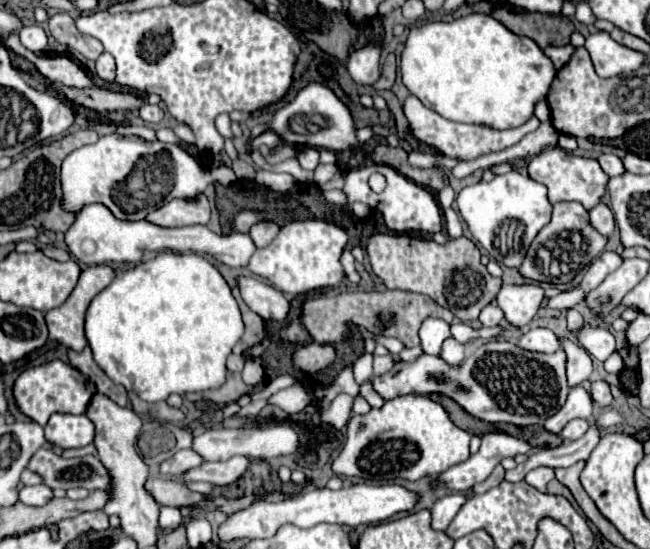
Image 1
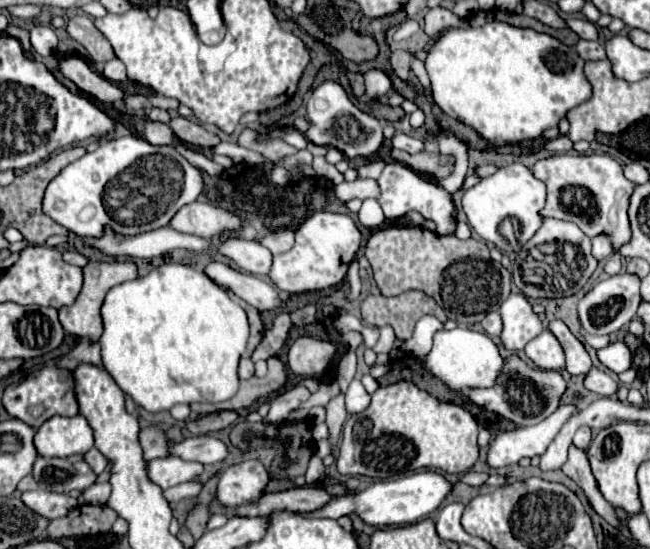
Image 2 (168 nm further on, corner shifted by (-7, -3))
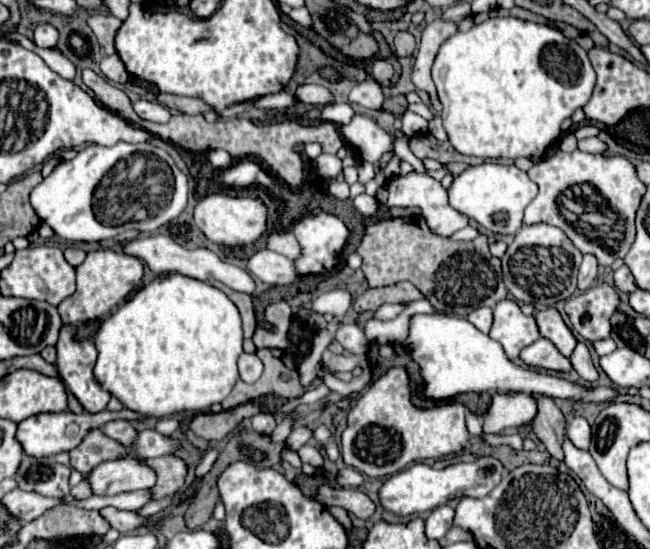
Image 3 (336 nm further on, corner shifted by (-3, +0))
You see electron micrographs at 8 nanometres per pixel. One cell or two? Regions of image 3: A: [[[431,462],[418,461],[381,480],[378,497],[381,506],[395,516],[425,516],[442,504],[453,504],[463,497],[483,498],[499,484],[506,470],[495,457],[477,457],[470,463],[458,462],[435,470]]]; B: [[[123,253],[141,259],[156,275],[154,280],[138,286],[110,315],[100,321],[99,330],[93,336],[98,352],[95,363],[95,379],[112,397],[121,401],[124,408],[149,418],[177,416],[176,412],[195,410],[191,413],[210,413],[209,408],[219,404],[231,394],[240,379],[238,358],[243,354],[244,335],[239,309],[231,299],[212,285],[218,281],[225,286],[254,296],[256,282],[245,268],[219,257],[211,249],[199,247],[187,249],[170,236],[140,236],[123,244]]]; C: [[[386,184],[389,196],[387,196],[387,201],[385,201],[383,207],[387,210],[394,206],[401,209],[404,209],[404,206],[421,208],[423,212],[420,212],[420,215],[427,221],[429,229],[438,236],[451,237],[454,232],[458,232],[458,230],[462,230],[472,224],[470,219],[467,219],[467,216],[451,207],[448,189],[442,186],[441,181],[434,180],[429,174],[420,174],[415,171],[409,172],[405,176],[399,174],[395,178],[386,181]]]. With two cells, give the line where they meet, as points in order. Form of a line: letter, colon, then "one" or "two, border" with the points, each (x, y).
A: one
B: two, border (159, 276), (176, 271), (210, 282)
C: one

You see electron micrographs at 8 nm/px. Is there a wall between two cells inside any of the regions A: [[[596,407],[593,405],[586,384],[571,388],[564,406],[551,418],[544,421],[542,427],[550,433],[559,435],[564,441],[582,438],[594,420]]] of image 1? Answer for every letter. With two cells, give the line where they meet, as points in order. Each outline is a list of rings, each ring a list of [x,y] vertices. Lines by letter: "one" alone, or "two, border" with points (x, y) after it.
A: two, border (589, 422), (582, 418), (572, 419), (559, 434)

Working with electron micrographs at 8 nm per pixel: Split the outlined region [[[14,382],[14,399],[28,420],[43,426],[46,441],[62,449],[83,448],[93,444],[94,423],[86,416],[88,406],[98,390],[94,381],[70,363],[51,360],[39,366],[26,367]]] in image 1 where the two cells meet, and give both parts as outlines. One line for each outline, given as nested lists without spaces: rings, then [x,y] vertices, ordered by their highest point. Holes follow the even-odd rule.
[[[51,360],[39,366],[26,367],[14,382],[14,399],[20,412],[28,420],[46,426],[50,416],[57,413],[84,414],[96,396],[98,390],[94,381],[82,374],[70,363],[62,360]]]
[[[85,413],[52,414],[43,428],[46,441],[62,449],[83,448],[94,442],[95,426]]]

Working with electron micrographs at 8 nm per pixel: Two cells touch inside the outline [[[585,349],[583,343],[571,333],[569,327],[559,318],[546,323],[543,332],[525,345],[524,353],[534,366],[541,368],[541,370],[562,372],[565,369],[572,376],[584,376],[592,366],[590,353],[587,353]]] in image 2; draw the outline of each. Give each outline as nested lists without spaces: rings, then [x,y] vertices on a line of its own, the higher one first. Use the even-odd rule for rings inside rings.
[[[560,318],[553,319],[546,323],[546,327],[555,335],[560,347],[563,347],[564,359],[566,360],[564,369],[572,376],[587,374],[592,366],[590,353],[587,353],[583,343],[571,333],[565,322]]]
[[[547,327],[525,345],[524,353],[534,366],[541,370],[562,372],[566,367],[563,347],[560,347],[559,341]]]

